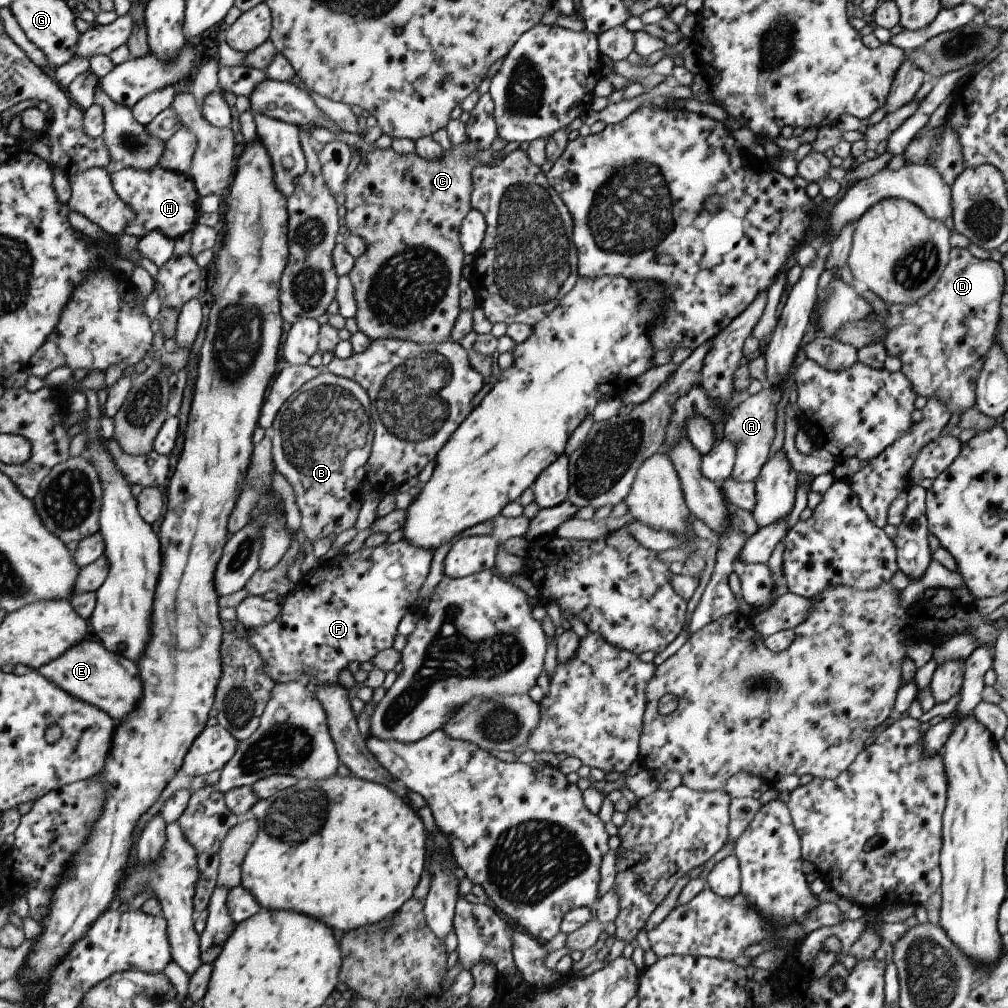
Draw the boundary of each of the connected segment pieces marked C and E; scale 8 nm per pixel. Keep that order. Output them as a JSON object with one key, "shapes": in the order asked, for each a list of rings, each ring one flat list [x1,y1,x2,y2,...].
{"shapes":[[[497,137,493,140,493,144,481,153,479,148,475,148,471,142,466,140,463,144,459,144,459,146,451,147,449,150,443,150,437,160,423,160,423,158,419,158,414,152,399,156,390,147,386,150,374,149,361,156,361,160,359,160,353,172,351,171,351,174,349,173,343,186,345,198,342,206,345,208,344,226,350,235,360,237,363,240,365,251,354,259,354,266,348,273,348,278,352,286,353,299,356,307,354,318,355,323,357,323,357,329,371,341,376,339,398,339,415,343,438,344,439,342,444,342,450,336,454,321,460,312,458,304,458,282,462,278,462,259,464,254,461,246,459,246,459,226,470,210,471,174,469,172,475,166,484,164,483,159,490,161,492,155,497,154,499,156,501,150,505,148,505,144,505,140]],[[81,640,67,648,55,660,39,666,36,671,73,698,109,714,114,722,129,714,141,700,141,682,137,666,125,658,119,658,119,654,107,652,100,642]]]}

